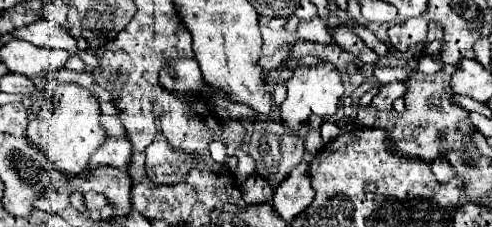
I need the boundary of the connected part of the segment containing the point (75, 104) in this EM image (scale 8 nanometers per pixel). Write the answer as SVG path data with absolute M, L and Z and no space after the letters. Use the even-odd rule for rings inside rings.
M63 83L55 91L55 111L49 119L33 119L27 125L29 145L43 151L49 159L53 171L65 175L81 175L91 153L105 141L105 131L99 123L99 103L91 97L87 89L81 89L77 83Z

